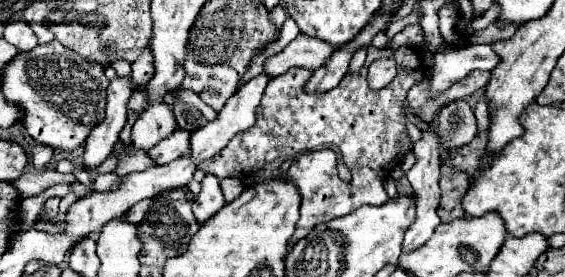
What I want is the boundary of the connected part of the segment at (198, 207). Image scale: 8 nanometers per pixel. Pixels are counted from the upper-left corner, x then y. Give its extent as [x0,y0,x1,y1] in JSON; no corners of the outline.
[193,174,225,224]

